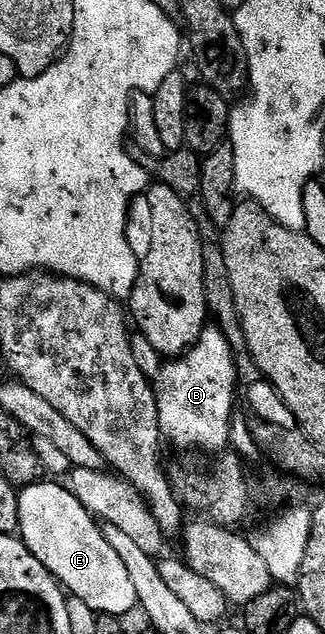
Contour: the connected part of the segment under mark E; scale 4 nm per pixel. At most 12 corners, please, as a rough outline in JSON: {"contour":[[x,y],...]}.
{"contour":[[67,486],[23,488],[18,533],[97,614],[139,603],[122,557]]}

